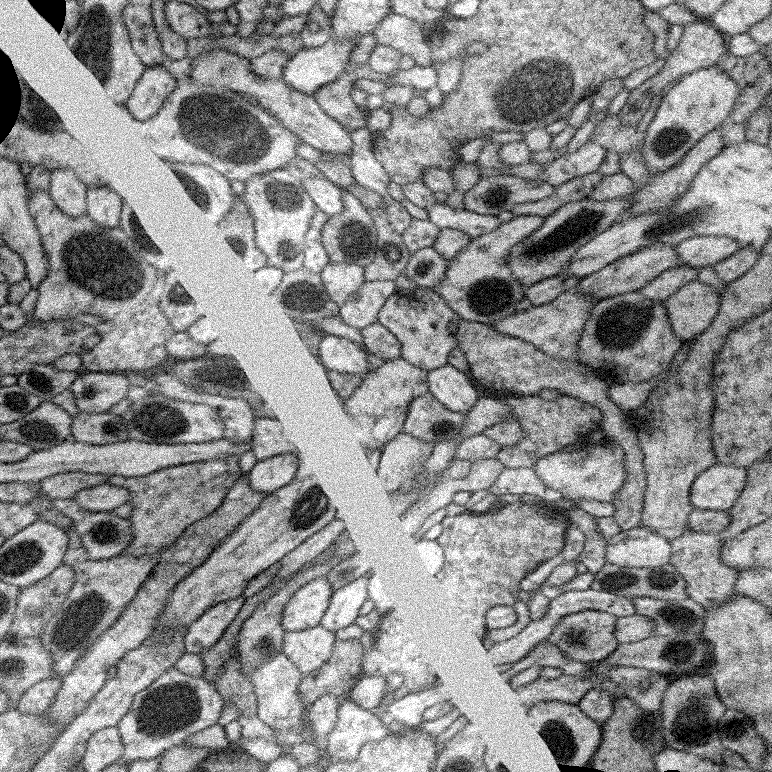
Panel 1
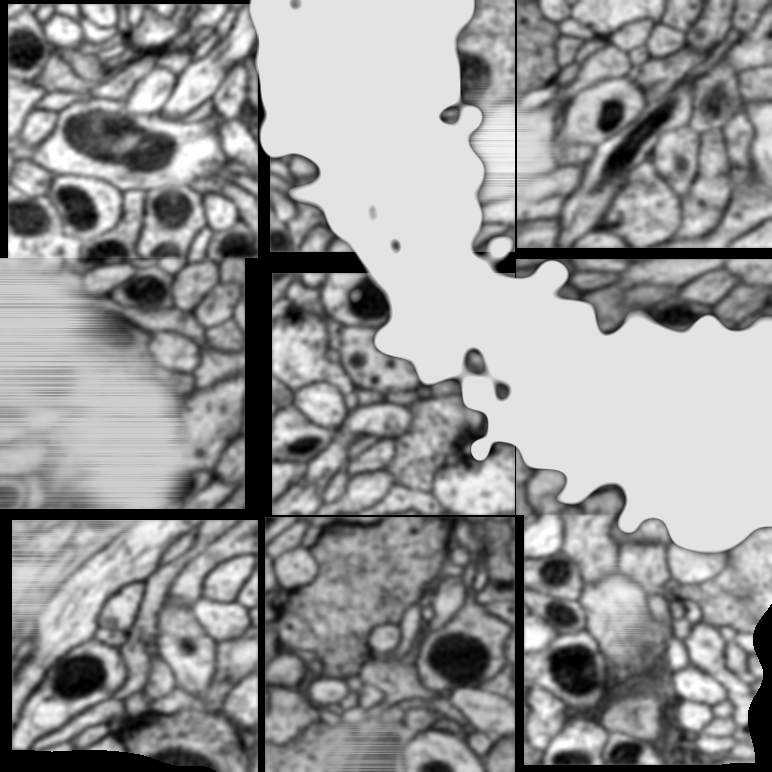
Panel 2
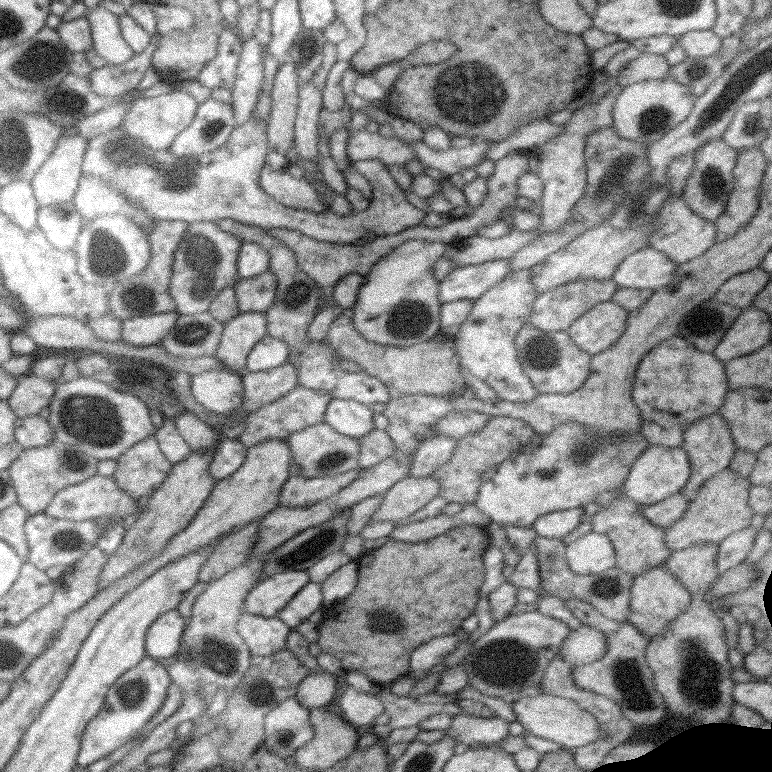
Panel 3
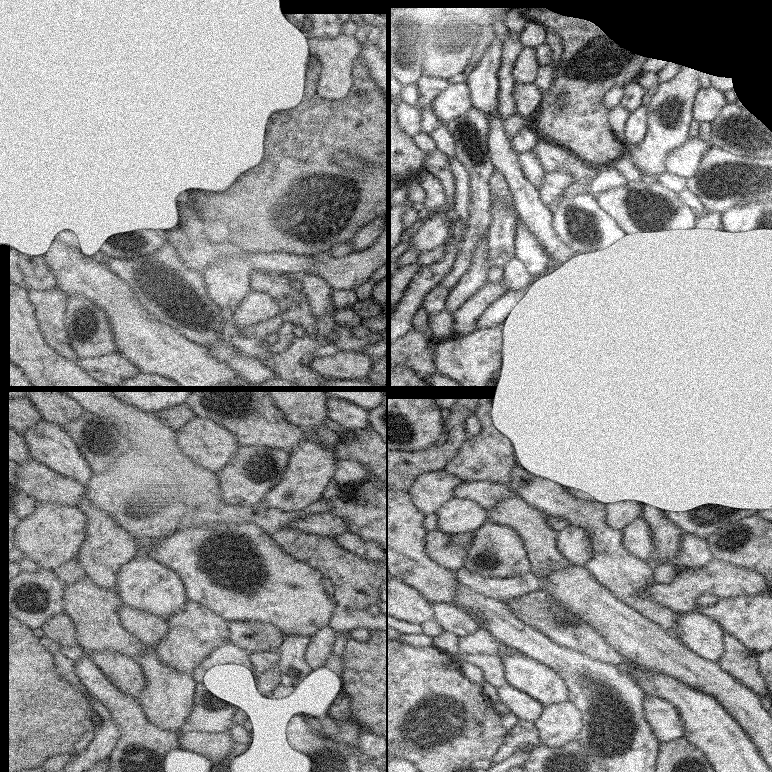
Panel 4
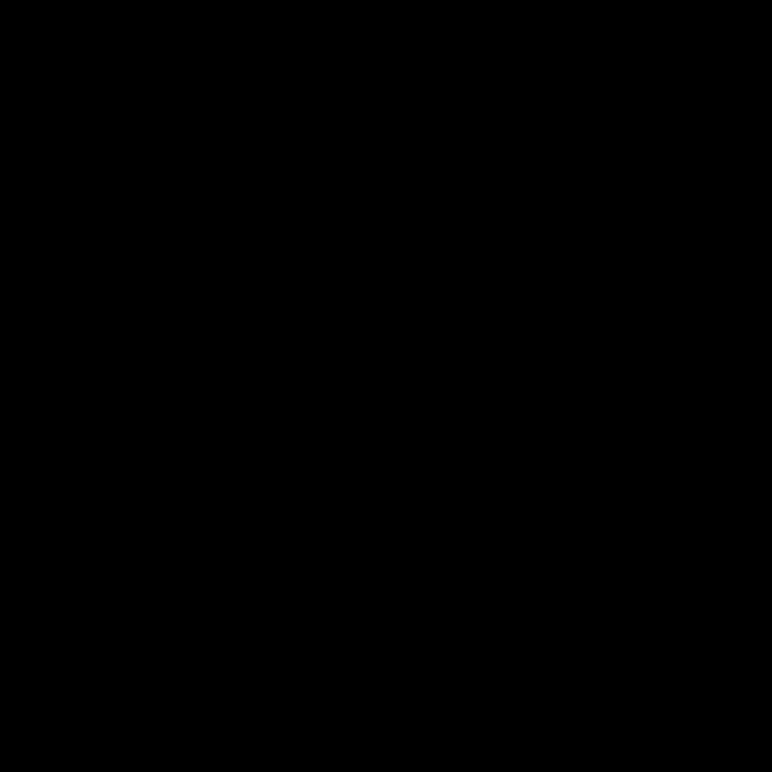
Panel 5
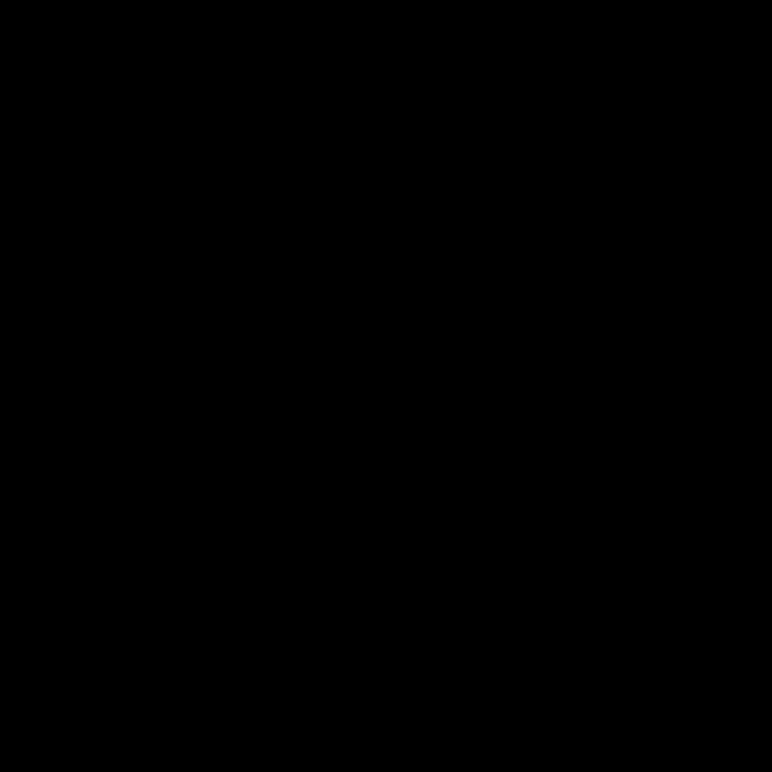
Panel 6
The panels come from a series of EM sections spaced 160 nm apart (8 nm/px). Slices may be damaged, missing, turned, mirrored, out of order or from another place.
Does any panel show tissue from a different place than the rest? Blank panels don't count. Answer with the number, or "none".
none

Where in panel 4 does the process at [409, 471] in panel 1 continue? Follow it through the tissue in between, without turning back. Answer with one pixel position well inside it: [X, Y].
[503, 588]

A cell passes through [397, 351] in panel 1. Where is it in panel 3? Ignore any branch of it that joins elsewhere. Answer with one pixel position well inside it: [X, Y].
[262, 387]

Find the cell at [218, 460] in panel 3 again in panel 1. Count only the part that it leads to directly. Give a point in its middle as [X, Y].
[268, 475]

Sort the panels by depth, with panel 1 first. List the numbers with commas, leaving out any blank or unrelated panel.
1, 2, 3, 4

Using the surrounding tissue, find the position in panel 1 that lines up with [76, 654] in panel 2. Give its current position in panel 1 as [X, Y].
[170, 680]

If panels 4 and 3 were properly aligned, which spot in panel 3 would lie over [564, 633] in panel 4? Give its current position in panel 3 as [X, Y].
[250, 540]

